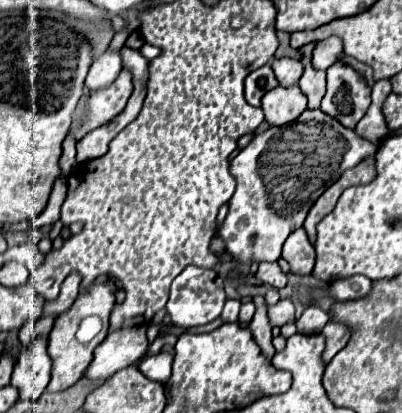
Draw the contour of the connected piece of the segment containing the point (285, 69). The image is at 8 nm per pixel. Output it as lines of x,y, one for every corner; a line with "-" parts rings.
275,59
271,63
277,81
281,87
291,87
299,81
299,77
303,75
303,63
299,59

